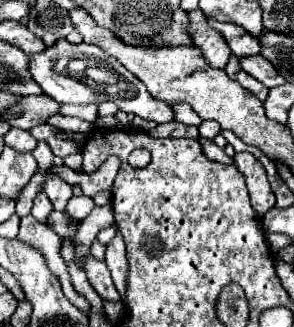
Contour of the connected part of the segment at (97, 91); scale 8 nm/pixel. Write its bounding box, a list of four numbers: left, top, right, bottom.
[30,39,174,123]

